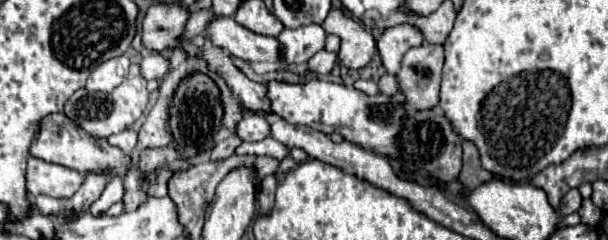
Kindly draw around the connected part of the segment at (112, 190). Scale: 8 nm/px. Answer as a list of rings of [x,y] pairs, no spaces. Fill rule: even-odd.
[[[112,176],[106,190],[102,192],[102,196],[90,206],[90,214],[100,216],[104,214],[112,204],[120,202],[124,196],[124,176]]]

